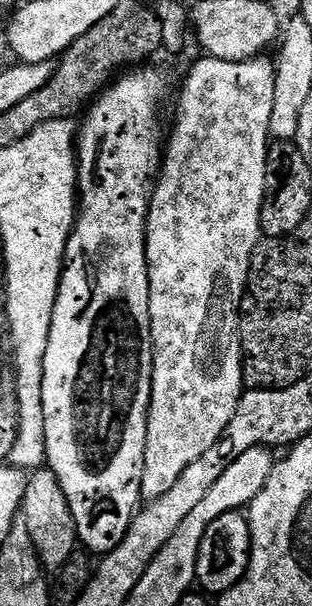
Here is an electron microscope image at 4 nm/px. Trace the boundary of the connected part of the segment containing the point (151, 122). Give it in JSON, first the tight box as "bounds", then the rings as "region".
{"bounds":[43,67,169,555],"region":[[[137,67],[132,71],[126,72],[124,75],[118,76],[116,80],[108,86],[107,89],[96,100],[88,106],[87,112],[84,114],[85,122],[80,122],[79,132],[77,134],[77,183],[79,186],[79,216],[73,224],[71,235],[67,239],[67,247],[65,248],[65,265],[61,269],[61,282],[59,283],[59,291],[55,299],[55,311],[51,315],[51,335],[47,339],[47,355],[43,359],[43,419],[45,420],[45,442],[47,443],[47,451],[45,459],[48,469],[57,477],[59,487],[63,487],[63,495],[67,495],[67,503],[71,507],[71,515],[75,515],[75,527],[77,528],[77,539],[82,546],[85,545],[90,549],[90,554],[98,553],[104,555],[109,553],[115,547],[119,547],[119,543],[123,543],[123,539],[127,535],[127,531],[131,527],[133,518],[138,512],[139,506],[142,504],[141,484],[143,483],[143,463],[145,462],[145,448],[147,447],[147,423],[149,422],[149,404],[151,403],[151,387],[153,386],[153,344],[151,343],[151,295],[149,294],[149,272],[147,271],[147,247],[145,246],[145,224],[149,221],[149,199],[153,195],[155,182],[159,176],[159,170],[163,160],[163,133],[161,137],[161,100],[169,93],[169,81],[157,69],[149,69],[150,67]]]}

